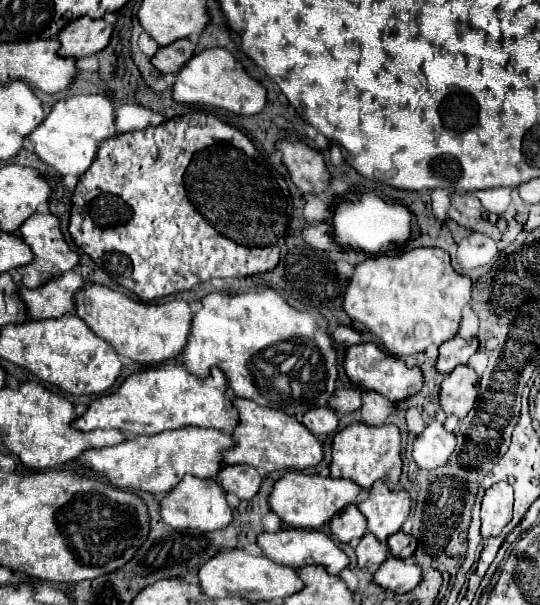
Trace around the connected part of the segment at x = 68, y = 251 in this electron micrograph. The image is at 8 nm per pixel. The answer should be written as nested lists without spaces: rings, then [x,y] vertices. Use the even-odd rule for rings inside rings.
[[[34,214],[34,216],[30,216],[22,224],[20,234],[22,234],[22,240],[34,252],[34,260],[30,264],[16,268],[16,272],[20,274],[20,282],[26,288],[38,288],[38,286],[48,284],[56,276],[62,276],[64,272],[72,270],[78,264],[78,260],[80,260],[78,254],[66,244],[66,240],[64,240],[64,236],[60,232],[60,220],[54,214]]]

